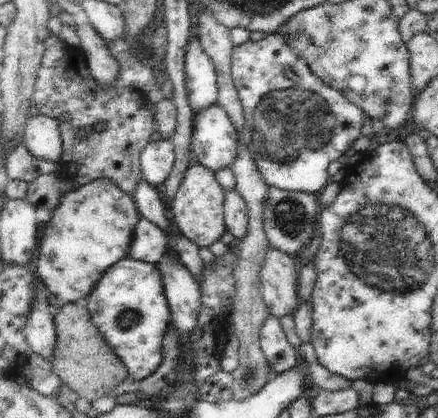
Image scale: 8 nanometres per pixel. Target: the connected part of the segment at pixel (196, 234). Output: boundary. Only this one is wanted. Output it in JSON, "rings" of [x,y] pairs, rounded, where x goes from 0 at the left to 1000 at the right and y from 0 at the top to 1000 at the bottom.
{"rings":[[[457,388],[427,407],[425,426],[393,488],[404,541],[461,593],[489,589],[523,553],[518,538],[518,455],[498,435],[493,409]]]}

